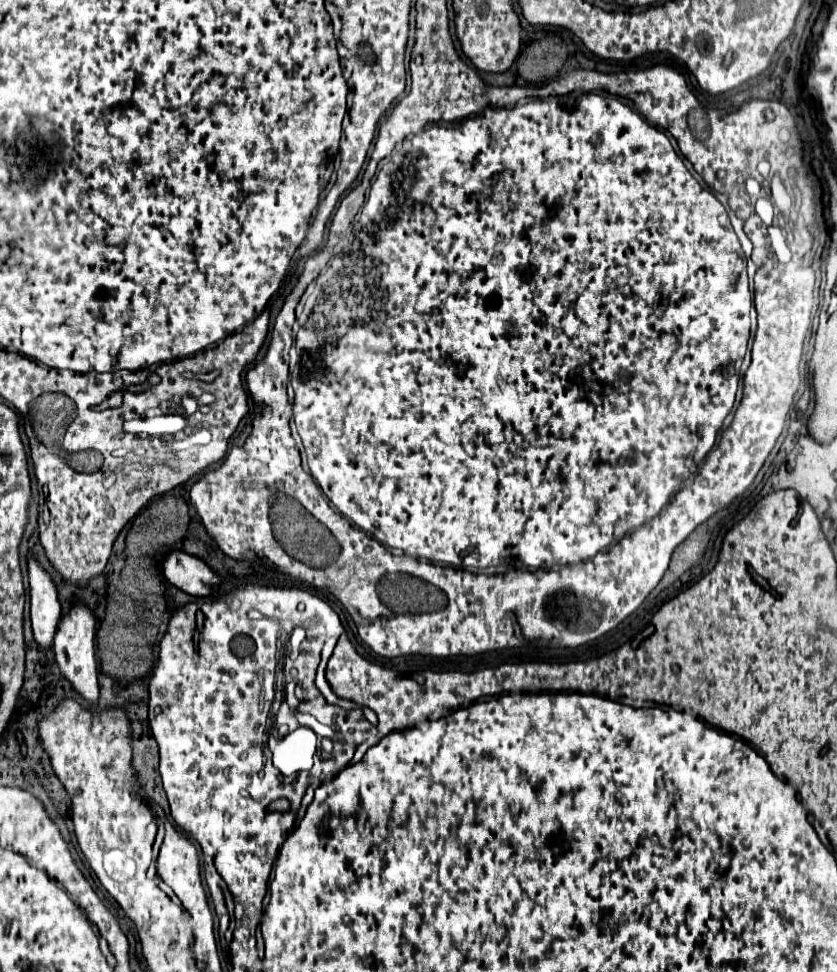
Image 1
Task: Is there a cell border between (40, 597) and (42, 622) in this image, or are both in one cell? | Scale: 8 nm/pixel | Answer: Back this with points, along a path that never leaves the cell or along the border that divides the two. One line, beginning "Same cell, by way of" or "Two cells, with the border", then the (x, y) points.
Same cell, by way of (49, 618)

